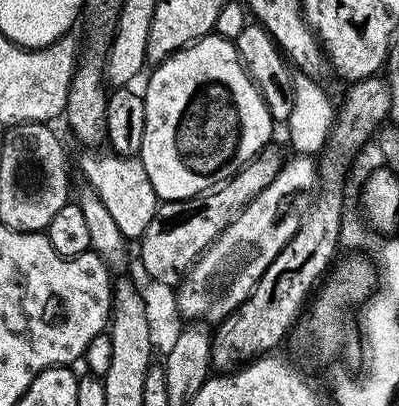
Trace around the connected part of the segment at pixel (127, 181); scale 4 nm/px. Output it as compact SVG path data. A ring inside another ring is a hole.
M86 149L81 153L83 154L79 166L90 184L88 187L98 195L105 208L112 213L113 220L121 229L123 237L128 240L142 238L159 207L159 199L153 191L149 176L146 175L143 162L138 157L117 156L111 152L101 154L98 149Z

